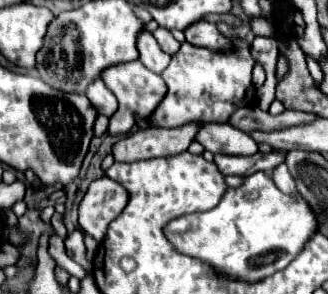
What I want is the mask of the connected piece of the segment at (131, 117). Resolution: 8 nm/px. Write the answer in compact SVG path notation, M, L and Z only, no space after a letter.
M139 60L127 62L127 64L117 64L115 68L107 68L107 72L103 72L103 82L115 94L115 98L119 102L119 110L109 120L109 134L113 134L113 136L129 132L133 128L133 124L137 122L137 118L151 114L167 92L163 78L159 74L153 74L151 70L147 70Z

